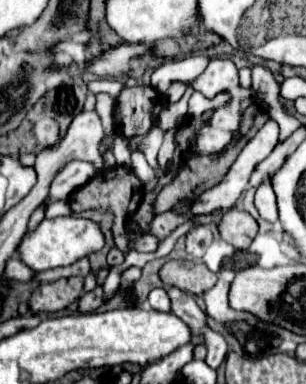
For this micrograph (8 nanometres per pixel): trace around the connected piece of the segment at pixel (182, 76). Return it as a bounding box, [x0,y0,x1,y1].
[150,55,210,93]

